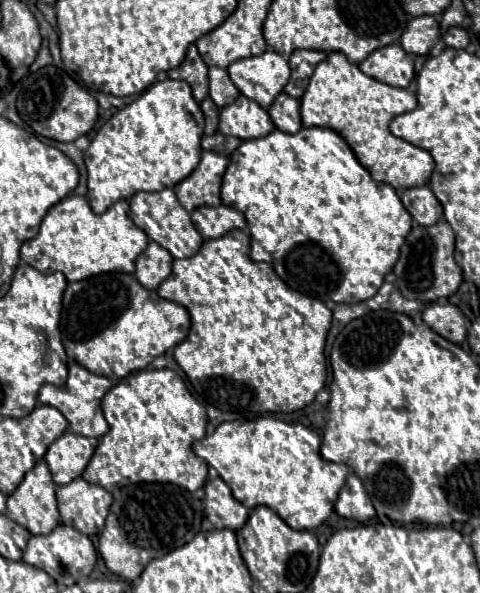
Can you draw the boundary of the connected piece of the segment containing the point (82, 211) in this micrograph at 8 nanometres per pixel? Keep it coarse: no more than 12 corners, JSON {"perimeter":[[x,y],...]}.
{"perimeter":[[125,200],[49,208],[21,260],[75,282],[135,272],[149,238]]}

